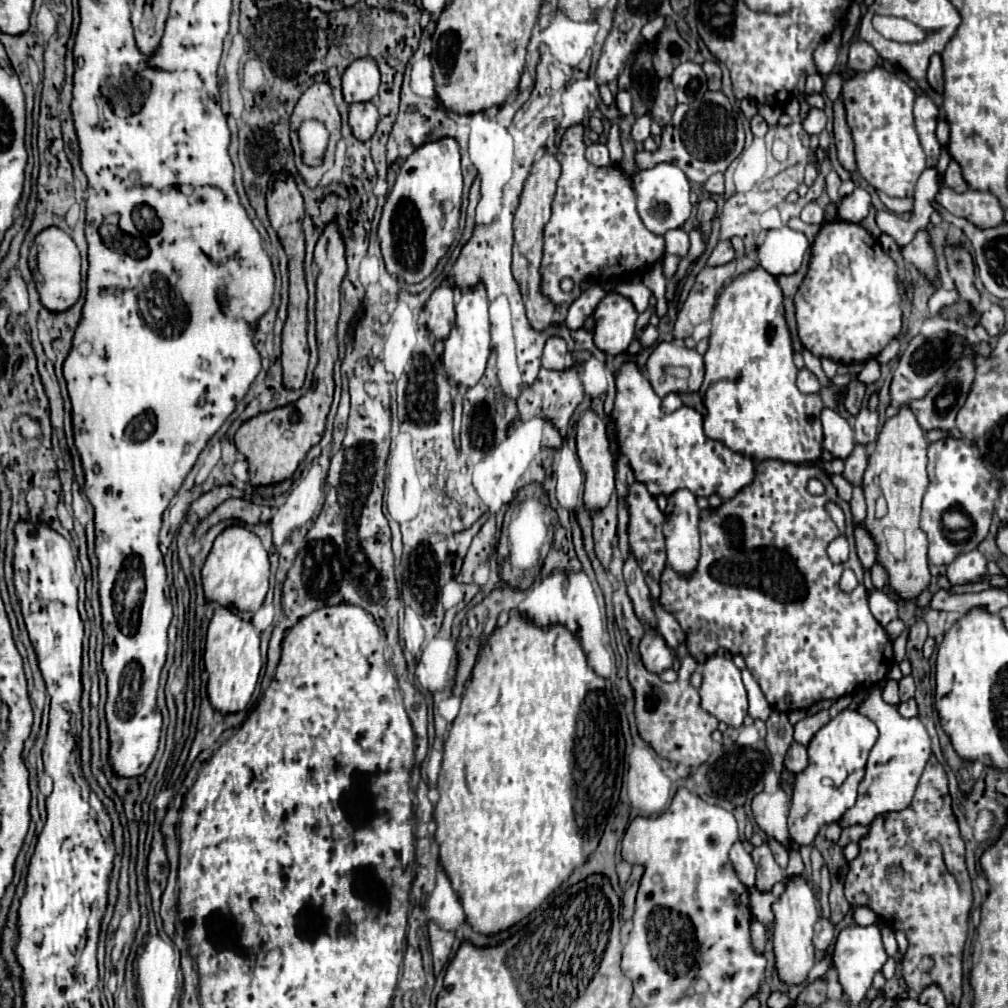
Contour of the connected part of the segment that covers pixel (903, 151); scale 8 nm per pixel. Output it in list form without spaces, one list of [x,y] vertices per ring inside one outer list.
[[[876,66],[870,72],[858,72],[844,82],[842,92],[860,176],[888,196],[912,196],[914,186],[926,168],[924,150],[918,142],[912,116],[916,92],[882,66]]]

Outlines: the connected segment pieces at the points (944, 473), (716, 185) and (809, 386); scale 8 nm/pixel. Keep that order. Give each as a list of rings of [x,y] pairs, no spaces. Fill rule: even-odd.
[[[946,436],[942,440],[930,442],[928,444],[928,478],[930,486],[928,492],[924,494],[924,504],[922,504],[922,530],[928,534],[928,560],[930,564],[950,564],[958,554],[970,552],[978,548],[978,544],[986,538],[990,524],[992,524],[992,514],[994,514],[994,504],[1000,498],[1002,492],[1002,482],[996,474],[992,474],[980,454],[974,442],[968,442],[964,436]],[[956,510],[958,514],[964,514],[968,518],[966,528],[948,528],[944,524],[944,514]]]
[[[718,172],[718,174],[710,176],[710,178],[706,180],[704,188],[706,188],[708,194],[722,194],[722,192],[724,192],[724,174]]]
[[[808,368],[798,370],[796,386],[798,386],[802,392],[806,392],[806,394],[816,394],[816,392],[820,392],[820,382],[818,382],[818,378],[816,378]]]

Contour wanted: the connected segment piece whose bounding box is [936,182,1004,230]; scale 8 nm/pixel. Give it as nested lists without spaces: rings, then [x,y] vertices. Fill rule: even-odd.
[[[940,182],[940,190],[936,194],[936,202],[944,206],[950,214],[958,218],[966,218],[976,228],[996,228],[1002,224],[1004,210],[1000,202],[990,192],[966,190],[964,194],[956,194],[952,188]]]

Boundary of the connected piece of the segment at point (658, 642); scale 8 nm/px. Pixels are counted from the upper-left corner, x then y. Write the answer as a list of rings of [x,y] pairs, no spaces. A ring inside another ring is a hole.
[[[646,626],[644,638],[640,640],[640,656],[646,670],[654,674],[660,674],[672,668],[672,662],[674,662],[672,650],[668,648],[666,640],[660,636],[656,628],[650,628],[650,626]]]

